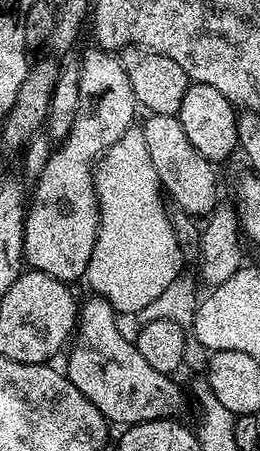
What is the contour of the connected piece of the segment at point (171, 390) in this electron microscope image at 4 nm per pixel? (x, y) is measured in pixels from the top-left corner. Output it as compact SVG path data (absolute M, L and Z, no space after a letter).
M96 294L90 295L90 297L86 304L84 301L80 305L79 319L75 329L76 336L68 349L68 352L70 351L69 368L67 367L69 381L102 412L106 420L114 425L128 426L141 424L144 420L168 420L181 414L177 412L184 410L185 396L181 393L180 386L173 381L176 379L168 372L154 370L145 361L143 354L139 354L136 343L130 337L128 340L121 333L121 328L117 325L119 316L113 311L111 302L107 302L104 296Z

